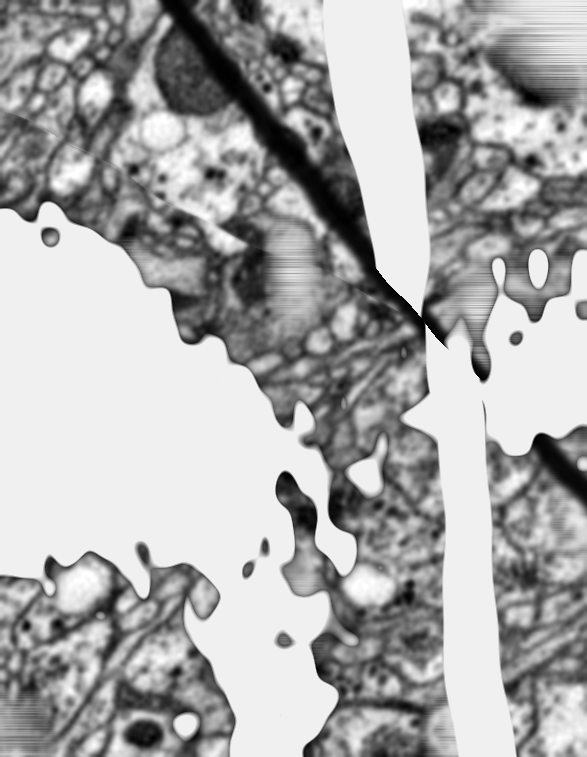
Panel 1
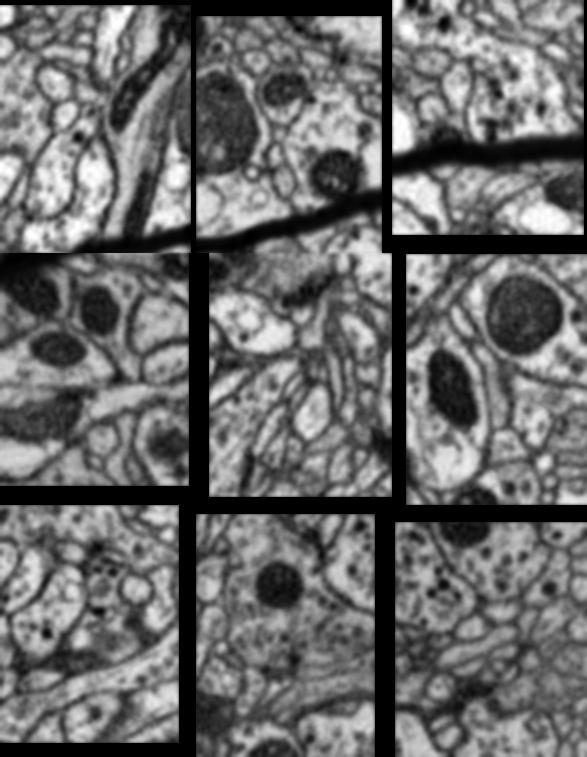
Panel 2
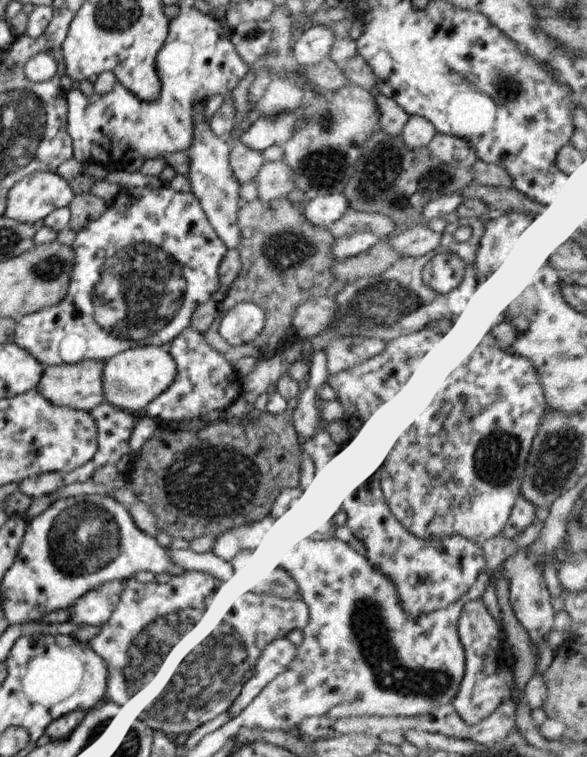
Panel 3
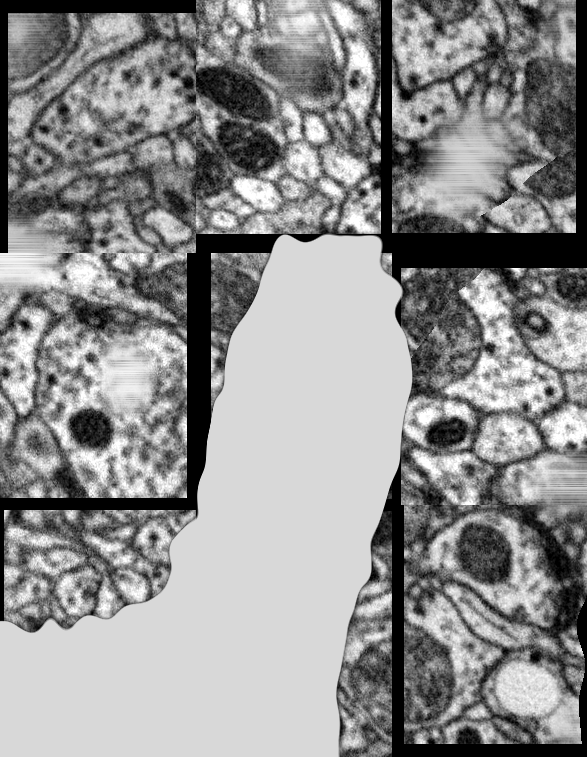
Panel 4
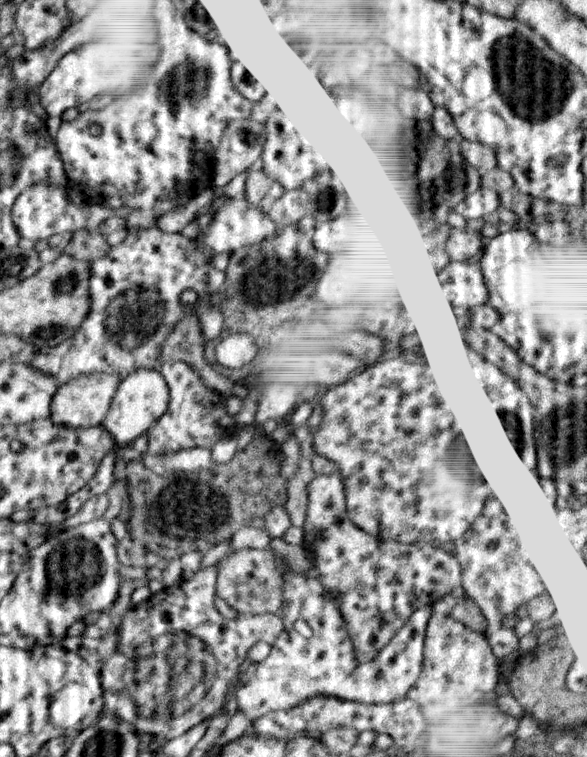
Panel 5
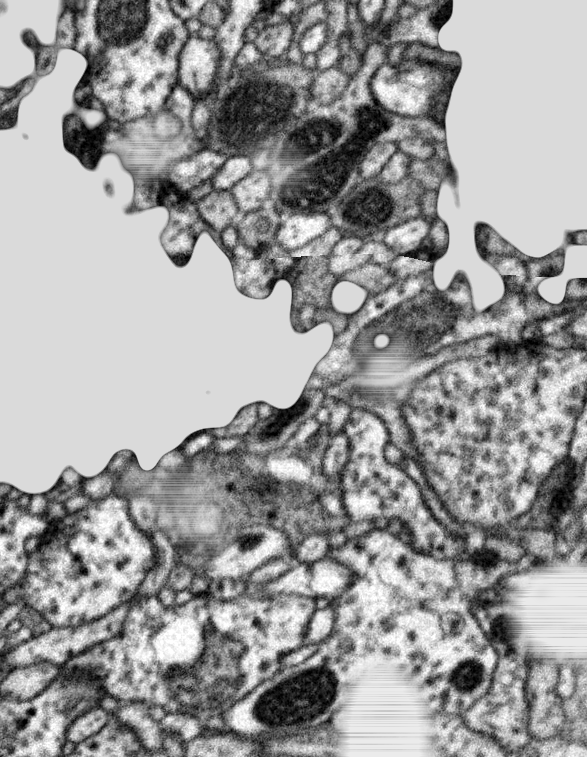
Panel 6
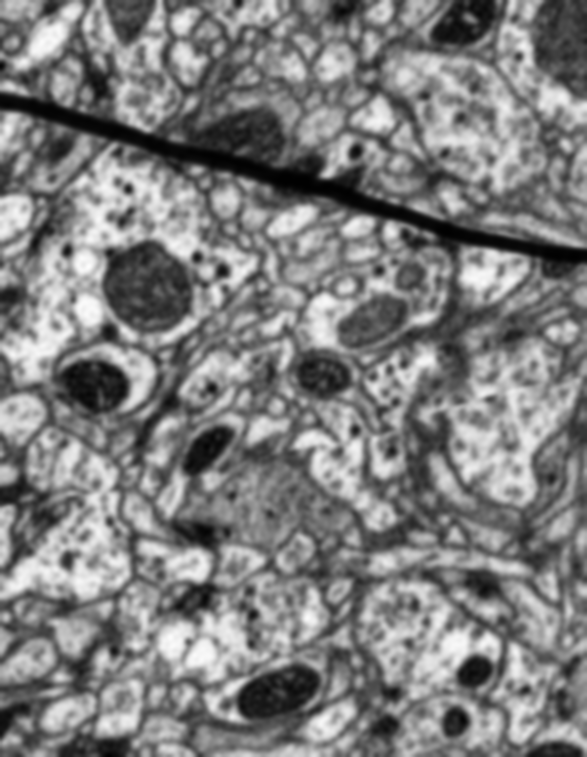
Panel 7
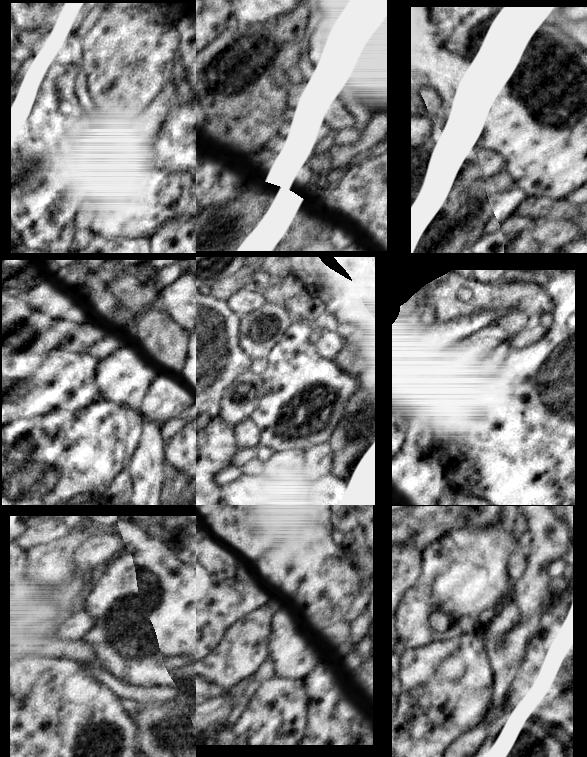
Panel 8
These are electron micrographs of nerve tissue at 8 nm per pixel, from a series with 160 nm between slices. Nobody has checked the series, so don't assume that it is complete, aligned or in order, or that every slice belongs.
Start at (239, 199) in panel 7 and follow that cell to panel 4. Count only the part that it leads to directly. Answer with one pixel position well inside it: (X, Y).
(347, 168)

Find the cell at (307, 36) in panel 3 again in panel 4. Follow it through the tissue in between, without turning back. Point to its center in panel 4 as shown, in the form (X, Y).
(239, 6)

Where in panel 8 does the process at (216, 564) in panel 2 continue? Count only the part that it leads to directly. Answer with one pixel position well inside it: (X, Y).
(37, 169)

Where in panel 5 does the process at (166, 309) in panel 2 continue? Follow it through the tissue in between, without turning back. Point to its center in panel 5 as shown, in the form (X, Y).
(84, 404)

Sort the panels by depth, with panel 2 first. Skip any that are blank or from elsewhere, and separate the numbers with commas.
2, 1, 8, 5, 3, 4, 6, 7

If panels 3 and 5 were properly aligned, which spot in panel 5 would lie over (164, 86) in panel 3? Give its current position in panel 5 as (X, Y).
(169, 123)

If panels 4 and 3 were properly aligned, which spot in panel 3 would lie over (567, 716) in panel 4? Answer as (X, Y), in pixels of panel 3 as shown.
(9, 705)

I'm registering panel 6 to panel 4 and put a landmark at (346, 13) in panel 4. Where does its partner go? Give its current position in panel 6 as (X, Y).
(222, 46)

